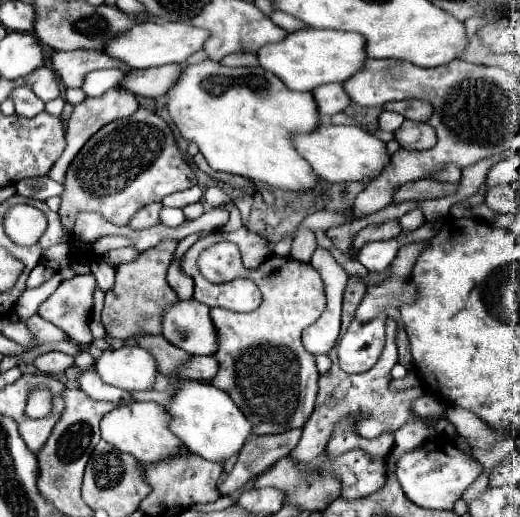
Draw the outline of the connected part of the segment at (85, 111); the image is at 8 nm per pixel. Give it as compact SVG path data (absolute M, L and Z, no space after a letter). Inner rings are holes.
M109 89L105 91L101 97L87 97L85 101L81 101L79 105L75 105L73 113L71 113L71 119L67 123L67 131L65 131L65 151L63 155L59 157L59 161L55 161L55 165L49 169L47 177L51 177L53 181L63 181L65 177L65 171L67 171L67 165L71 163L71 159L77 155L77 151L87 143L87 139L97 133L103 125L111 123L111 121L117 121L117 119L123 119L123 117L131 117L135 111L139 109L137 101L135 101L135 95L131 93L123 93L121 89Z

